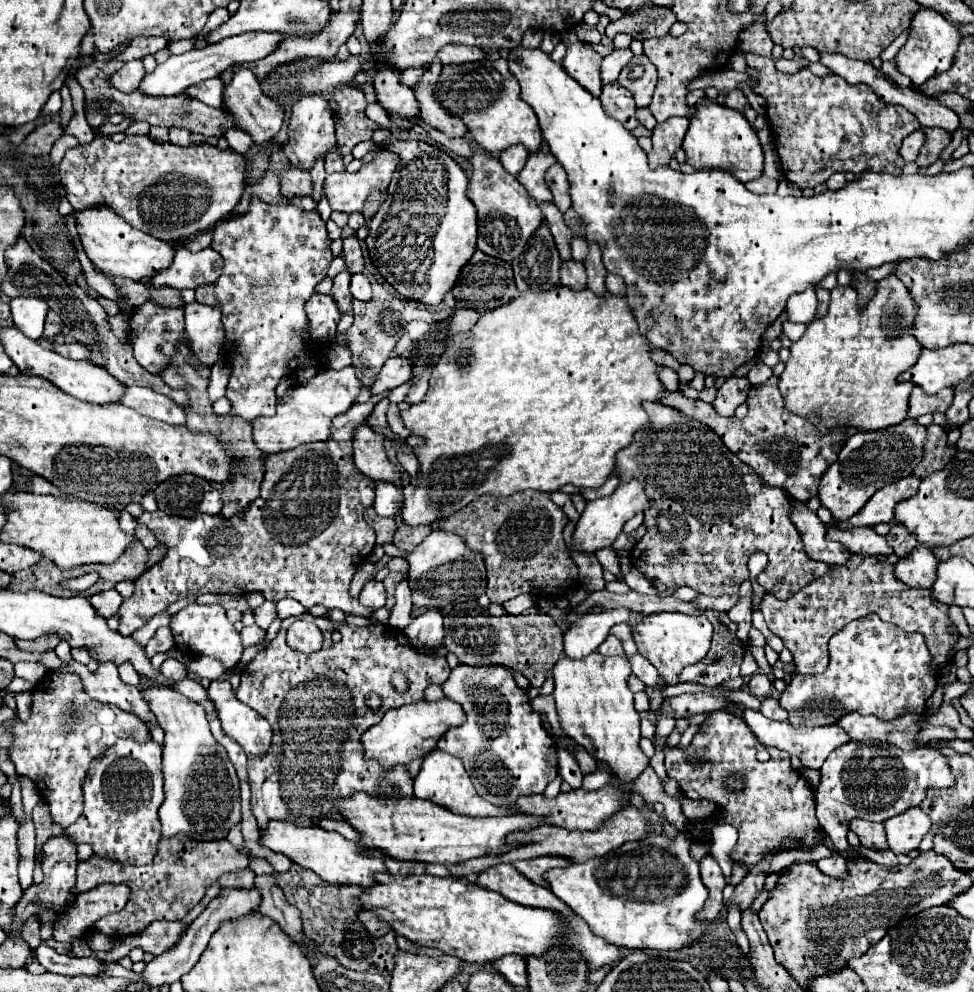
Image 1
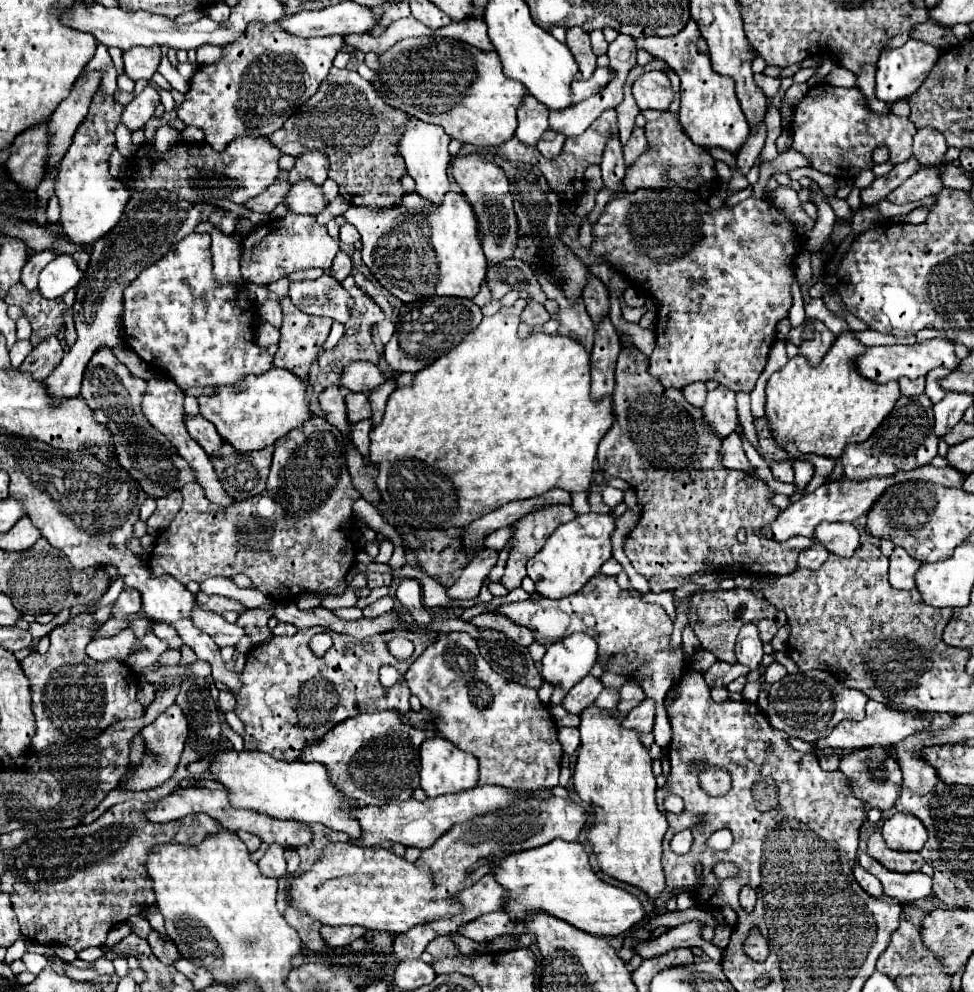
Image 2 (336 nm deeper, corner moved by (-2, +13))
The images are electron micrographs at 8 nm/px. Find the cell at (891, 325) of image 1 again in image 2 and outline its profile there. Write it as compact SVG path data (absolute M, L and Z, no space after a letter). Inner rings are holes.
M841 334L819 366L809 366L805 358L791 358L767 382L767 412L771 436L779 446L793 442L801 454L839 458L845 444L867 440L899 400L899 384L875 384L857 374L853 358L865 350L851 334ZM831 418L831 420L829 420ZM831 422L831 426L829 426ZM821 424L821 426L819 426ZM817 430L823 432L817 432ZM829 430L829 432L827 432ZM835 432L835 434L833 434Z

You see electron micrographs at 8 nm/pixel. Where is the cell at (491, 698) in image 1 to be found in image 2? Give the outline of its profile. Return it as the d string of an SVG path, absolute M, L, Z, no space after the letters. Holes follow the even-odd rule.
M467 632L439 634L407 670L405 680L409 690L421 700L423 708L435 714L437 730L443 738L477 756L477 786L491 784L513 790L541 790L557 786L563 750L557 740L557 726L547 706L541 704L535 690L509 682L493 672L479 654L477 642ZM463 668L479 668L477 678L473 678L477 684L473 692L471 686L463 682Z

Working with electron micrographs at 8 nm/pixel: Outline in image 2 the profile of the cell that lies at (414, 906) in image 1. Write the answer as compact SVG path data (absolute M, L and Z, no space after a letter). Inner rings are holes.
M351 842L327 844L317 862L293 878L289 902L325 926L363 926L391 934L401 934L421 922L463 910L453 898L435 898L435 882L427 868L417 868L381 846L365 848Z

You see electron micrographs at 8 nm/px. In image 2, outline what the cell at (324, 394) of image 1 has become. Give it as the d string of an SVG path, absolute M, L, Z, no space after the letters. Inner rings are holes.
M271 368L259 376L249 374L243 382L235 382L235 386L215 386L213 396L199 396L197 402L201 416L215 424L223 442L231 442L239 452L255 452L311 418L307 388L309 384L289 370Z

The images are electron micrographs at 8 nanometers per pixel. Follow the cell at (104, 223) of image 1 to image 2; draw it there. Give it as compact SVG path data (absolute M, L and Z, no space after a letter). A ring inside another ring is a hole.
M99 88L93 96L87 118L79 124L73 144L59 164L55 180L55 196L61 206L59 222L65 236L75 244L93 244L97 238L107 234L119 222L131 196L121 180L109 174L109 158L115 150L115 126L119 126L123 110L125 106L121 106L113 96L105 96L103 88Z

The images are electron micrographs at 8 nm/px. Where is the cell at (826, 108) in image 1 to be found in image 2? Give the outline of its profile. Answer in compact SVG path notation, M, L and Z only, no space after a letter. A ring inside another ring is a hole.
M827 82L811 88L793 112L793 148L801 152L811 168L835 176L839 180L853 180L861 170L873 168L871 152L877 146L887 146L891 162L899 164L911 158L911 142L917 128L909 118L895 114L879 116L865 106L859 88L837 88Z

